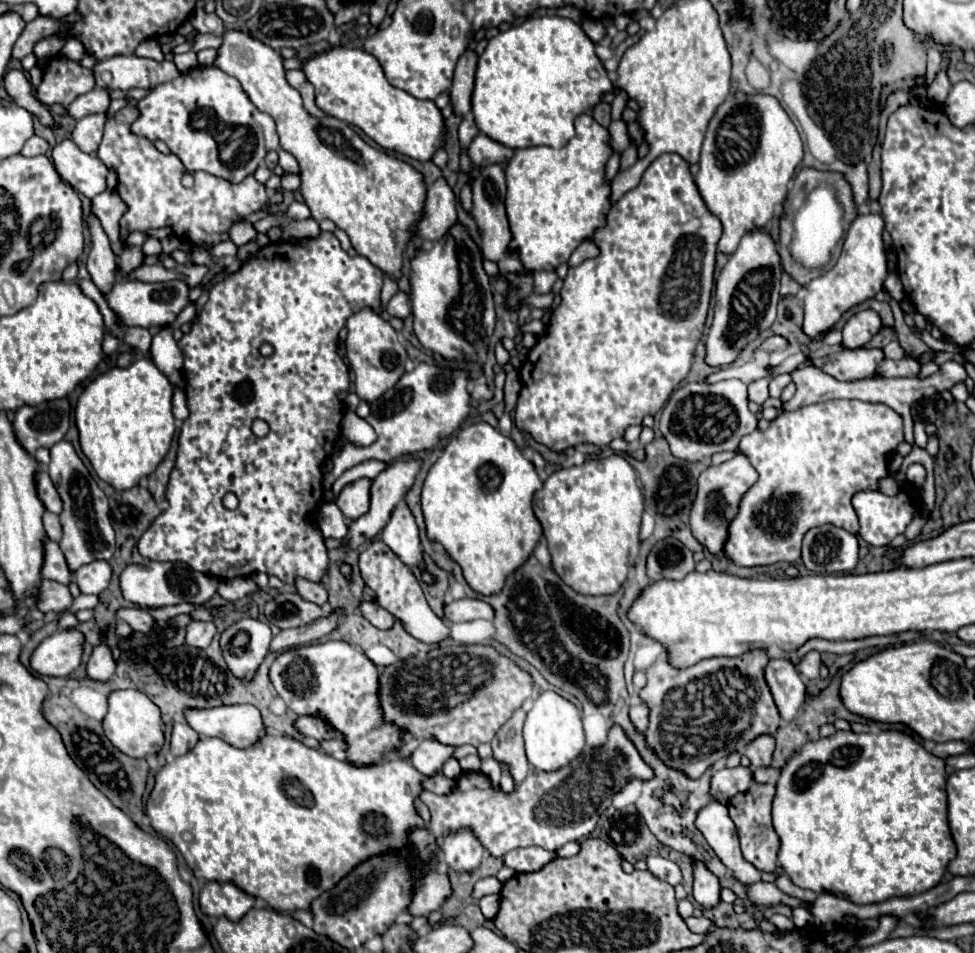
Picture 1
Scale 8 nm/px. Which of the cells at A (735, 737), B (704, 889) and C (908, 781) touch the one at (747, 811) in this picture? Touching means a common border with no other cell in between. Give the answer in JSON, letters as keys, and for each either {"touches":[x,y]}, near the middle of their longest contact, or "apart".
{"A":"apart","B":"apart","C":{"touches":[774,828]}}

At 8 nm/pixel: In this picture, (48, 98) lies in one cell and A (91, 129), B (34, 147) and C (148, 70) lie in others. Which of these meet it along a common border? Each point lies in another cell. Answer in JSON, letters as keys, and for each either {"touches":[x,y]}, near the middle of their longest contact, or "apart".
{"A":"apart","B":"apart","C":{"touches":[94,77]}}

